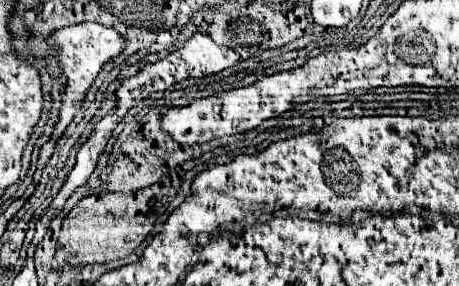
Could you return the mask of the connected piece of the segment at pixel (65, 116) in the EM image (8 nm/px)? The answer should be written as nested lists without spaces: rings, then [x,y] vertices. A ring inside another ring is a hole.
[[[84,22],[84,24],[76,24],[76,26],[66,26],[62,30],[56,30],[50,38],[48,38],[48,46],[58,46],[60,48],[60,64],[64,68],[64,76],[66,76],[66,86],[64,86],[64,92],[62,92],[62,110],[60,110],[60,120],[54,128],[54,134],[52,134],[52,140],[48,144],[44,144],[42,148],[42,154],[39,155],[37,161],[37,169],[33,176],[33,182],[40,182],[42,177],[42,171],[45,168],[50,156],[52,156],[52,150],[56,146],[56,140],[64,134],[64,130],[68,128],[68,124],[72,122],[74,114],[80,110],[82,102],[84,102],[84,96],[86,92],[90,90],[90,86],[94,84],[94,78],[98,76],[98,72],[102,70],[102,66],[106,62],[110,62],[112,58],[120,56],[126,48],[126,40],[124,36],[120,36],[114,28],[106,28],[102,24],[94,24],[94,22]]]

